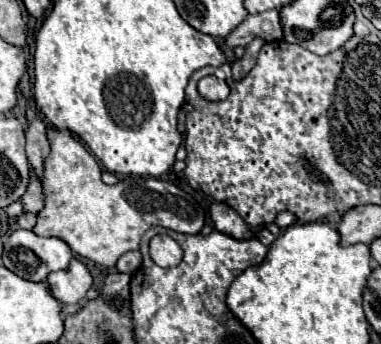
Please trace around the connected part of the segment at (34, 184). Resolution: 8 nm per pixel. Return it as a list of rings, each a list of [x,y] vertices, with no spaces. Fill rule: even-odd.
[[[31,174],[31,182],[29,182],[29,192],[21,198],[23,202],[23,210],[25,212],[41,212],[41,208],[45,206],[45,198],[43,198],[43,188],[41,188],[41,180],[35,178],[35,174]]]

